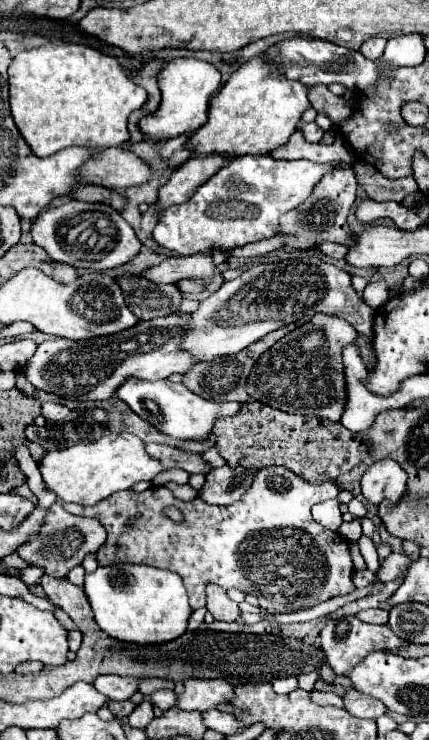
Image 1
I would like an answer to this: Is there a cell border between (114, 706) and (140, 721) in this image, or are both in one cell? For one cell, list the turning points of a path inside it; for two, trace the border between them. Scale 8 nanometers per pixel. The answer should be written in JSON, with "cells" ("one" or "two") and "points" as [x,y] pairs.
{"cells":"two","points":[[126,720],[129,717],[129,714],[131,714],[131,712],[135,710],[135,708],[139,704],[141,704],[143,700],[146,700],[147,698]]}

